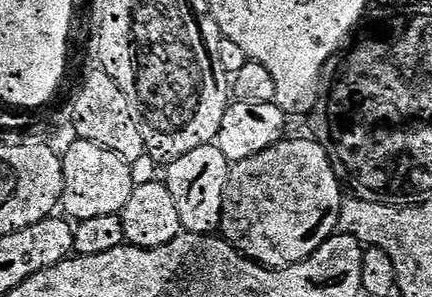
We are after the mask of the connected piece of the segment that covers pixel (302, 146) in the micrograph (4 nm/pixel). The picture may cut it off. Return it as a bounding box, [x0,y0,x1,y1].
[232,138,342,270]

